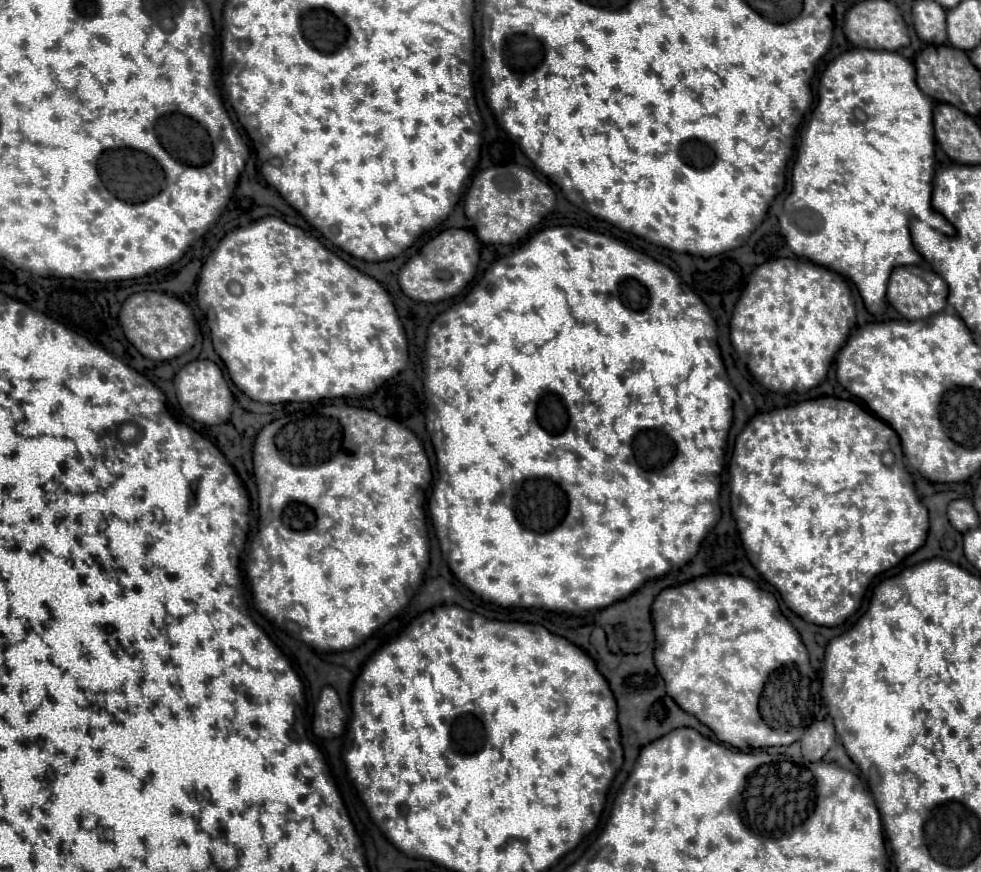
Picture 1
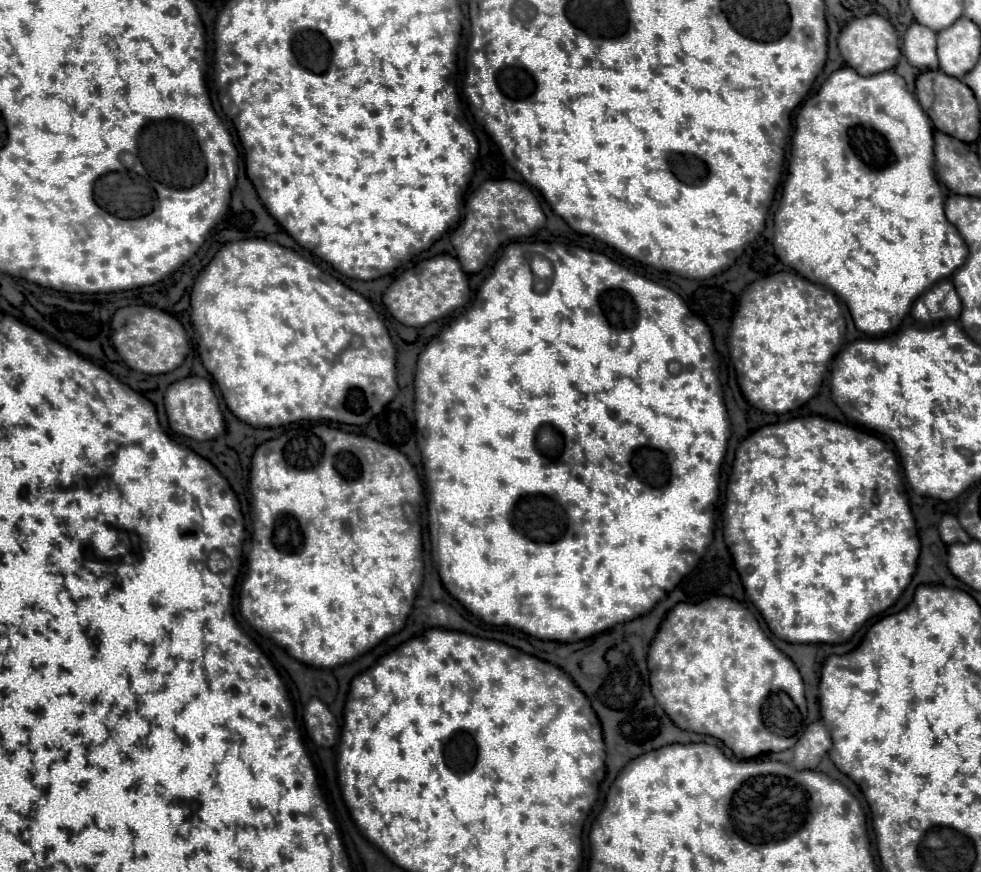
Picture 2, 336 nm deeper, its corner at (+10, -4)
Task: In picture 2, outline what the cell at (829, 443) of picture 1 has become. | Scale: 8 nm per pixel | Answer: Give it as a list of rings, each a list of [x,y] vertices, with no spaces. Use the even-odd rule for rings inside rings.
[[[802,416],[788,422],[768,424],[742,440],[742,444],[736,450],[730,482],[726,486],[724,528],[726,528],[724,542],[734,558],[736,570],[740,572],[742,584],[752,604],[760,610],[774,636],[786,642],[800,642],[800,644],[808,644],[808,642],[838,644],[848,640],[862,626],[862,622],[866,622],[874,614],[884,612],[898,600],[902,590],[910,584],[920,554],[918,530],[908,500],[904,496],[904,482],[900,476],[900,466],[896,456],[886,448],[886,444],[880,438],[822,416]]]

